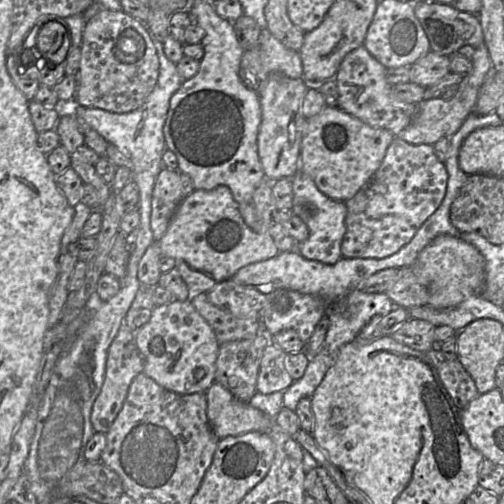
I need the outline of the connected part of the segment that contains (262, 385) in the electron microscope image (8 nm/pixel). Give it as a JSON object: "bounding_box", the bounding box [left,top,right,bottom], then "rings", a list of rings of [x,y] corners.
{"bounding_box":[256,343,294,394],"rings":[[[269,343],[263,352],[256,389],[262,394],[285,391],[294,382],[285,368],[288,354]]]}

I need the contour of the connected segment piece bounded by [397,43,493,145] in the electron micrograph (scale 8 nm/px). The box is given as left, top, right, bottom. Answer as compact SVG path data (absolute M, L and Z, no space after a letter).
M485 43L475 48L471 61L473 65L472 71L463 77L461 83L458 85L458 90L454 98L449 101L445 101L442 98L434 98L423 100L417 104L410 124L398 134L398 138L413 145L434 145L443 137L450 138L459 129L463 121L473 112L481 85L493 72L492 63Z

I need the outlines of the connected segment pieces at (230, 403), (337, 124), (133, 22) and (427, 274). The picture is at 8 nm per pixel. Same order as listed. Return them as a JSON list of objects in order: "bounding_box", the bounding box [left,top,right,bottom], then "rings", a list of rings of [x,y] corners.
[{"bounding_box":[205,382,274,439],"rings":[[[214,382],[205,392],[207,416],[219,439],[247,432],[268,432],[274,419],[248,402],[238,400],[228,389]]]},{"bounding_box":[300,105,394,202],"rings":[[[326,105],[319,114],[306,119],[300,171],[306,173],[328,198],[346,202],[378,170],[394,137],[387,129],[372,127],[338,107]]]},{"bounding_box":[72,9,159,113],"rings":[[[101,9],[87,21],[76,75],[77,89],[72,105],[100,108],[114,113],[128,113],[138,109],[154,89],[159,75],[156,47],[145,24],[122,10]]]},{"bounding_box":[410,235,485,309],"rings":[[[450,235],[434,238],[410,266],[419,283],[429,294],[428,305],[434,309],[455,307],[471,296],[479,296],[485,279],[485,260],[473,245]]]}]

